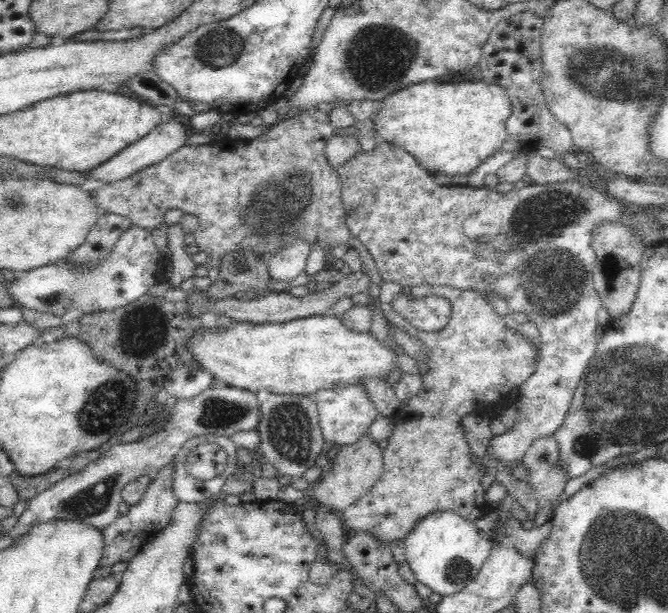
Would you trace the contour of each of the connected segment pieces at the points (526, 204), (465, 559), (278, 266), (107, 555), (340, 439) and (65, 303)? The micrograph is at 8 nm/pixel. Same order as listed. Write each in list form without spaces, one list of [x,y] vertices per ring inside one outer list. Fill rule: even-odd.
[[[382,139],[377,140],[376,149],[373,152],[366,153],[362,151],[360,154],[357,154],[357,157],[343,164],[337,171],[341,184],[340,198],[344,205],[348,233],[350,233],[350,236],[357,238],[366,247],[366,251],[370,253],[376,269],[380,273],[380,279],[384,283],[388,282],[389,284],[400,285],[402,287],[400,293],[406,293],[416,286],[450,286],[456,290],[480,292],[485,298],[488,298],[486,295],[496,295],[507,302],[508,309],[512,314],[523,313],[528,315],[530,321],[534,322],[536,327],[538,327],[541,342],[539,362],[536,370],[519,387],[519,390],[513,396],[514,403],[517,405],[522,416],[516,420],[510,430],[499,435],[493,435],[488,440],[488,446],[486,446],[486,455],[490,459],[509,463],[520,461],[523,454],[535,440],[552,435],[553,432],[556,432],[560,428],[560,425],[564,422],[564,418],[566,418],[576,388],[580,385],[585,370],[588,368],[596,352],[600,339],[597,335],[597,329],[600,327],[597,316],[598,311],[603,308],[604,302],[598,295],[595,288],[596,284],[594,283],[593,266],[595,265],[595,253],[591,246],[592,228],[598,226],[602,220],[611,220],[612,222],[618,222],[628,227],[630,217],[624,212],[625,204],[610,198],[608,193],[604,193],[600,188],[590,184],[586,180],[578,181],[574,179],[573,181],[548,183],[547,185],[530,183],[523,188],[514,187],[508,192],[500,192],[495,188],[486,186],[482,188],[470,187],[460,180],[457,180],[453,184],[439,185],[437,176],[422,168],[412,154],[406,152],[402,147]]]
[[[452,511],[432,513],[421,521],[420,524],[416,524],[415,529],[404,540],[405,562],[414,573],[416,580],[428,586],[431,592],[442,597],[459,593],[478,576],[480,569],[491,553],[492,540],[478,533],[474,521],[466,520]]]
[[[296,239],[294,244],[284,246],[284,250],[278,250],[267,262],[270,281],[284,283],[303,275],[310,252],[311,248],[302,239]]]
[[[175,456],[168,465],[156,472],[154,478],[150,480],[147,489],[143,492],[142,498],[136,504],[130,505],[129,510],[123,515],[119,514],[112,525],[102,528],[101,536],[104,546],[102,546],[99,566],[110,567],[116,562],[128,562],[139,553],[139,550],[147,542],[156,537],[162,528],[169,524],[174,509],[179,503],[179,500],[173,493],[174,461]]]
[[[363,384],[320,390],[314,395],[313,399],[316,403],[320,430],[325,442],[351,445],[365,435],[370,425],[380,415],[374,404],[368,400]]]
[[[132,225],[126,232],[123,232],[119,240],[120,242],[112,250],[112,256],[108,256],[106,260],[102,260],[100,264],[94,265],[94,268],[90,268],[90,270],[83,272],[83,270],[67,268],[65,264],[46,265],[30,271],[14,271],[14,280],[12,282],[5,281],[2,286],[5,286],[7,295],[18,305],[57,317],[62,317],[69,309],[92,313],[126,307],[131,302],[138,300],[140,296],[147,294],[151,286],[158,284],[156,276],[158,276],[158,270],[160,270],[163,260],[154,244],[154,236],[149,230]]]

